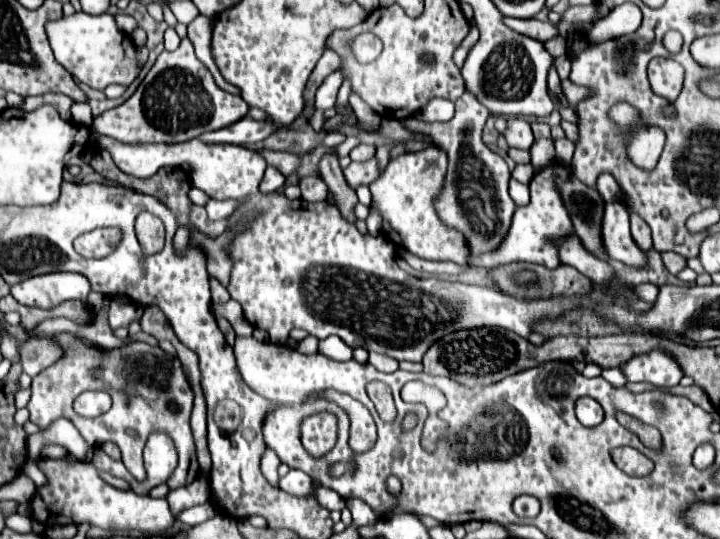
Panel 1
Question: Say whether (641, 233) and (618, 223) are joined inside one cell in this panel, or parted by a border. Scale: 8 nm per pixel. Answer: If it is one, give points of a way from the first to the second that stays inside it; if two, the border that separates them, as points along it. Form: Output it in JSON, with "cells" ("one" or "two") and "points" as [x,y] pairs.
{"cells":"two","points":[[629,215],[632,238],[634,239],[634,242],[636,242],[636,244],[645,252]]}

